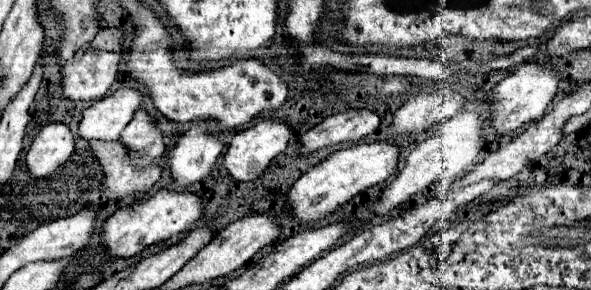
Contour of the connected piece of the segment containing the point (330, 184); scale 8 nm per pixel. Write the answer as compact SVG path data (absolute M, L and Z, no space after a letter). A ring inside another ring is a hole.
M378 140L378 142L358 142L350 148L336 150L326 160L312 166L306 174L296 180L288 194L288 210L296 214L296 222L310 222L318 220L328 212L334 212L338 206L360 194L362 190L384 182L396 172L400 148L392 140Z

